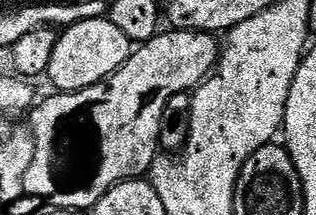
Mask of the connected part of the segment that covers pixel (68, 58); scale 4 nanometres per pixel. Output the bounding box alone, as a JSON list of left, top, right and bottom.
[46,17,133,91]

